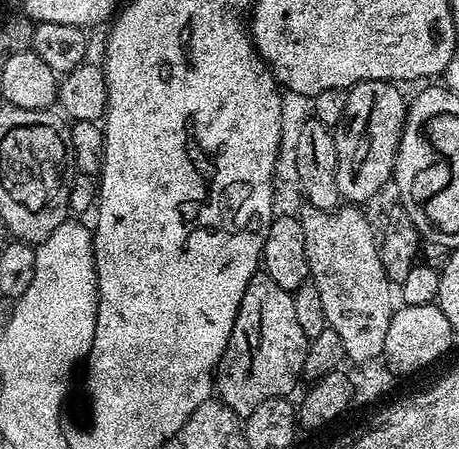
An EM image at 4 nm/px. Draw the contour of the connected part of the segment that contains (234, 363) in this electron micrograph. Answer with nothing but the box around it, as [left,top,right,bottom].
[214,271,309,419]

